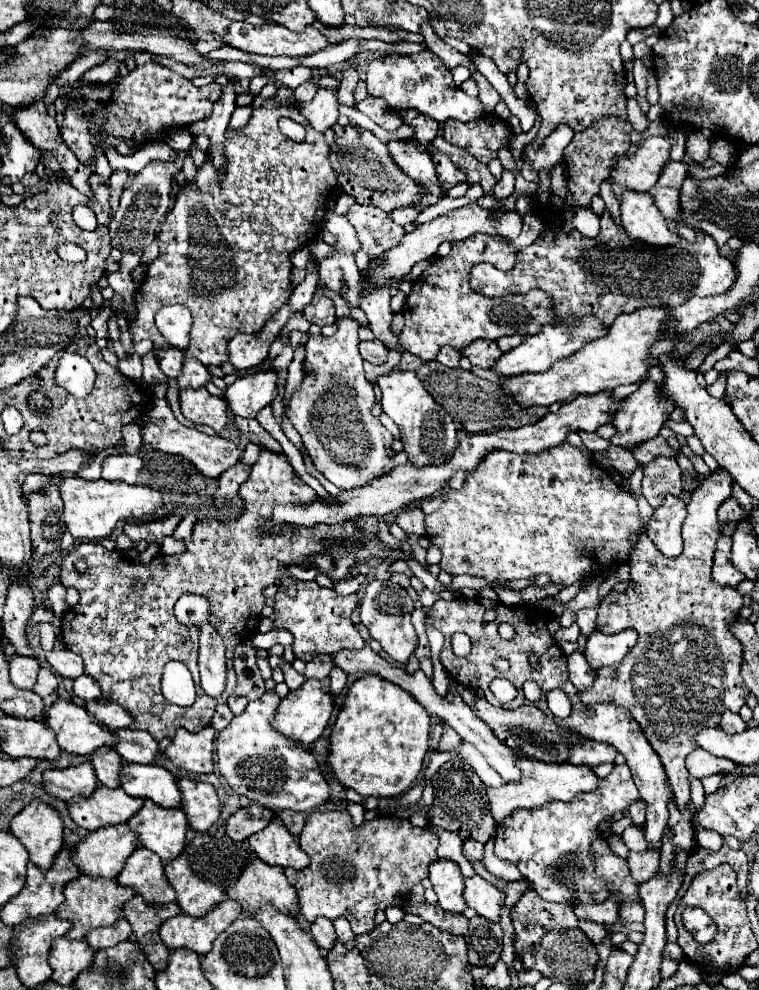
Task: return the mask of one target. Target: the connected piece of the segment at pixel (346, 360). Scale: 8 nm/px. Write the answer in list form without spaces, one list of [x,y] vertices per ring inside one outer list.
[[[338,320],[338,332],[334,336],[324,337],[322,334],[311,335],[306,342],[306,366],[314,370],[316,376],[306,374],[300,388],[294,392],[288,404],[288,418],[294,428],[300,432],[302,442],[314,462],[314,466],[338,488],[352,490],[358,486],[368,486],[374,480],[382,478],[394,466],[396,452],[392,450],[394,436],[380,424],[378,418],[372,416],[374,406],[374,390],[366,380],[362,370],[362,356],[358,352],[358,328],[356,320]]]

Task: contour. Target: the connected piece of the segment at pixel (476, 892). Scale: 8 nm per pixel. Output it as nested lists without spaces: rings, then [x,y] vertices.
[[[474,874],[472,878],[466,880],[464,900],[486,920],[492,920],[492,922],[500,920],[500,914],[504,908],[504,892],[492,886],[490,882],[486,882],[484,878]]]

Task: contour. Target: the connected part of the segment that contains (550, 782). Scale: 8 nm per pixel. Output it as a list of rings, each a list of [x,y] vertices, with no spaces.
[[[520,760],[518,766],[522,768],[522,782],[518,784],[502,784],[500,788],[486,788],[490,798],[492,816],[496,822],[502,822],[514,808],[534,808],[542,806],[552,800],[568,802],[580,792],[594,792],[600,786],[600,778],[594,774],[590,766],[574,766],[574,764],[544,764],[536,760]]]

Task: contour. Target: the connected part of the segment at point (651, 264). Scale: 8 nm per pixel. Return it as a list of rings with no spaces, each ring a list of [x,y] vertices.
[[[544,208],[540,210],[544,218],[544,230],[534,240],[534,244],[526,246],[518,252],[516,266],[510,272],[502,272],[489,263],[479,263],[470,272],[470,288],[486,298],[502,298],[508,294],[526,294],[534,288],[544,290],[552,300],[554,320],[560,324],[566,318],[584,318],[584,316],[596,316],[604,326],[610,326],[614,316],[624,312],[634,312],[638,308],[646,306],[678,306],[690,296],[714,296],[726,292],[730,284],[734,284],[734,266],[728,258],[722,258],[718,254],[718,246],[712,236],[698,230],[694,244],[680,238],[674,246],[662,246],[654,248],[650,244],[640,244],[638,240],[630,238],[626,230],[612,220],[608,210],[600,216],[600,234],[596,238],[586,238],[576,230],[566,232],[564,230],[564,216],[562,210],[556,210],[556,218],[552,210]]]

